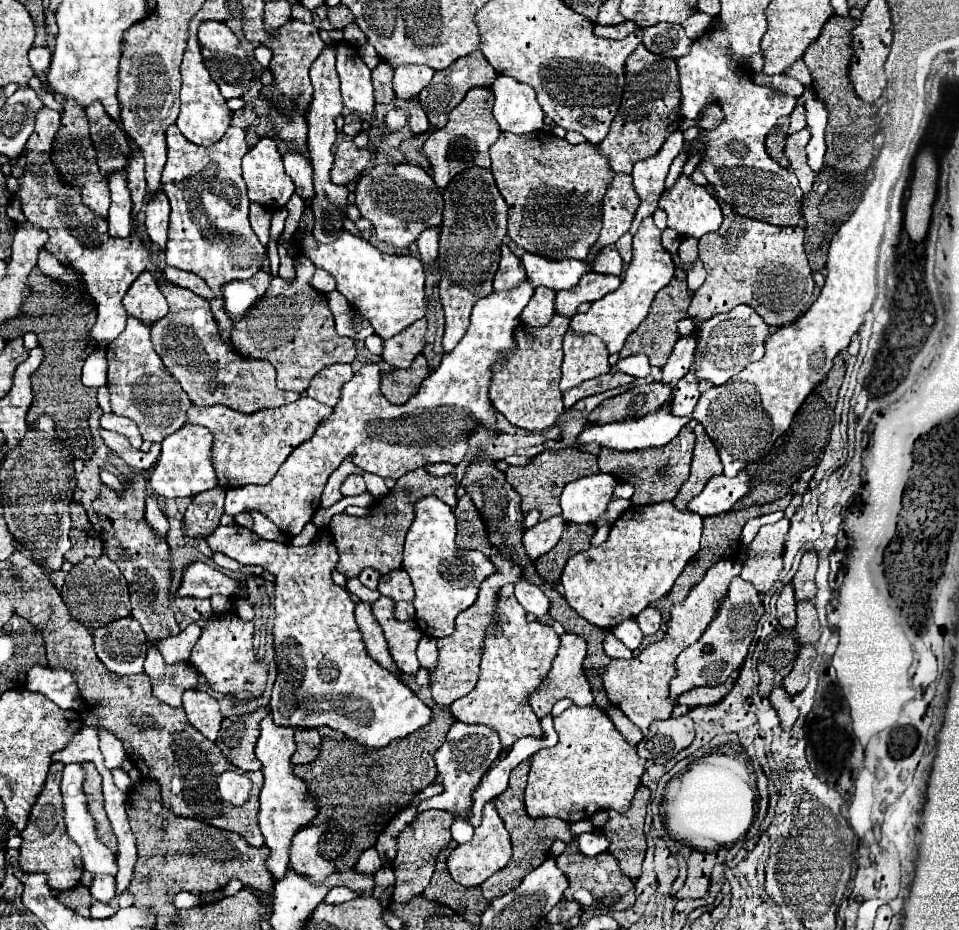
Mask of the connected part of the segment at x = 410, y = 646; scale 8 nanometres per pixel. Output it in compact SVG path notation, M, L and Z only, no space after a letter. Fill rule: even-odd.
M381 595L372 605L372 613L385 631L385 639L389 643L389 651L391 651L393 661L397 663L397 667L403 673L413 675L419 669L415 649L417 649L417 643L423 637L423 633L419 631L415 621L403 623L403 621L397 621L393 617L389 618L391 612L387 608L393 608L391 606L395 606L395 602Z

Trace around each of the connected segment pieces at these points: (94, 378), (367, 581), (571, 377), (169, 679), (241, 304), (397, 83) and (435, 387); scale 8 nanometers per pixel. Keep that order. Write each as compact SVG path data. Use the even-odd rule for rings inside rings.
M97 349L83 365L83 377L81 381L87 387L101 387L107 383L107 359L105 349Z
M365 569L361 575L359 575L359 581L369 587L369 589L377 589L377 581L379 581L379 573L375 569Z
M571 329L563 339L563 377L559 383L559 391L565 393L585 379L593 379L601 373L609 371L609 353L601 339L593 339L593 335L575 335Z
M149 647L147 651L145 673L151 679L153 695L171 707L181 707L183 691L197 689L199 683L199 673L191 663L181 661L169 665L155 647Z
M231 281L223 287L223 299L225 299L225 311L233 321L239 321L243 313L259 299L261 295L255 291L253 285L247 281Z
M407 65L407 67L397 67L393 75L393 91L397 99L411 99L417 97L421 89L433 79L433 69L427 65Z
M523 255L521 257L525 271L527 271L527 283L521 283L515 289L507 289L507 291L493 291L491 295L479 299L473 307L471 313L471 325L467 329L467 333L463 335L463 339L457 343L457 347L447 353L439 365L437 371L433 371L419 387L419 391L415 393L415 397L411 397L405 405L393 405L389 403L381 389L379 389L379 367L375 363L363 365L351 381L347 381L341 387L341 397L339 403L333 407L333 413L329 417L325 417L319 427L315 429L313 437L307 439L305 443L301 443L289 457L287 461L279 467L277 475L267 483L267 485L243 485L237 489L229 489L227 497L224 501L225 514L235 516L241 511L259 511L265 517L269 517L273 523L287 535L297 535L301 529L311 521L314 512L319 507L319 499L321 499L321 491L329 479L329 475L341 465L341 461L348 455L354 455L353 463L365 472L375 473L379 477L391 477L391 479L399 479L401 475L405 475L407 471L413 471L417 467L423 467L427 463L453 463L459 465L463 459L457 459L453 455L465 455L469 437L473 433L473 429L477 425L487 427L489 431L495 431L495 407L489 399L489 387L491 387L491 379L493 379L493 371L497 363L503 363L507 359L511 359L511 355L515 355L515 331L519 327L519 315L523 311L523 307L529 303L533 289L537 287L549 287L553 291L559 289L571 289L579 283L581 279L581 263L575 263L571 259L565 259L563 263L551 263L549 259L543 259L539 255ZM367 437L385 439L385 441L394 441L396 443L385 443L385 451L379 443L379 439L367 439Z

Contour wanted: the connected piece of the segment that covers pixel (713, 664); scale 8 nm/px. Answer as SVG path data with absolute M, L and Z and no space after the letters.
M735 577L723 599L723 605L719 607L719 613L715 615L715 619L711 621L711 625L707 627L703 637L695 645L687 647L687 651L683 651L675 659L677 675L669 683L671 701L677 703L679 695L683 695L685 691L691 691L695 687L719 685L731 675L731 671L739 669L743 665L743 659L747 655L749 643L755 635L755 627L757 627L757 621L761 619L761 615L763 615L763 603L761 603L759 593L751 587L751 583L743 581L741 577Z

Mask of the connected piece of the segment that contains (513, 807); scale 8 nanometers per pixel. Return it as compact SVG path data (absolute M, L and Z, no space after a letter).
M523 761L519 763L513 771L511 771L511 779L509 779L509 789L499 795L495 799L497 803L497 811L499 815L503 817L503 823L505 823L505 829L509 831L511 835L511 843L513 843L513 855L511 855L511 861L499 869L497 873L493 873L483 885L481 885L481 891L483 891L483 897L491 903L491 899L497 899L497 897L503 897L505 893L509 893L511 889L519 887L519 883L523 881L523 877L527 873L531 873L533 869L537 869L547 857L549 857L549 849L551 849L551 843L553 841L565 841L565 843L571 843L573 835L569 831L569 825L563 821L563 819L555 819L555 817L543 817L543 819L531 819L527 813L525 813L525 803L523 803L523 791L525 791L525 783L527 783L527 771L529 771L529 761Z

